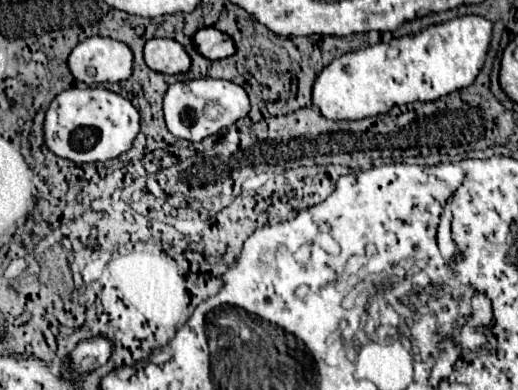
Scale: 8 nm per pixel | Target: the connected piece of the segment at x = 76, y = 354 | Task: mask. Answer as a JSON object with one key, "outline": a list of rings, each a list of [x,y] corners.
{"outline":[[[98,335],[92,339],[80,341],[78,347],[72,351],[70,359],[80,373],[88,373],[88,371],[104,365],[110,359],[112,351],[114,351],[114,341]]]}

